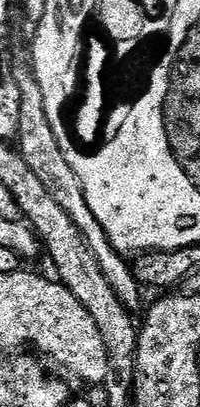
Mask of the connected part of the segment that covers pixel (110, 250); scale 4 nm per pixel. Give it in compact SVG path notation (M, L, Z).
M16 70L17 85L20 86L22 97L18 148L25 157L26 164L43 182L45 189L49 189L52 197L61 204L61 209L65 209L65 213L69 213L69 217L73 217L73 225L77 225L77 229L81 229L85 241L89 241L89 249L93 249L93 253L101 265L101 273L105 273L105 281L109 281L109 285L113 285L113 293L117 293L117 297L121 297L121 301L126 305L128 311L139 313L143 307L143 295L139 292L142 291L141 284L137 281L132 264L126 263L123 260L126 258L111 244L104 220L93 217L93 209L89 209L89 201L85 197L81 177L77 177L69 156L63 152L56 124L50 123L48 120L47 102L44 101L41 85L37 83L34 70L26 70Z

